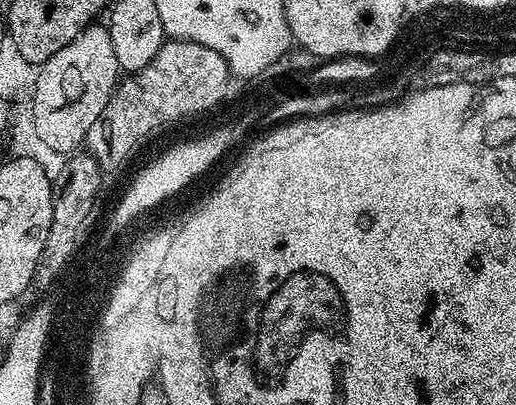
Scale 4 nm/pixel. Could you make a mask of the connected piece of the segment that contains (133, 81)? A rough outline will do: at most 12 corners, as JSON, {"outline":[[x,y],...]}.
{"outline":[[166,40],[84,145],[102,171],[230,93],[215,48]]}

